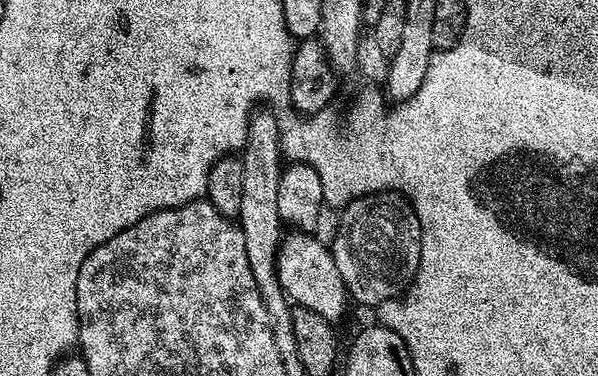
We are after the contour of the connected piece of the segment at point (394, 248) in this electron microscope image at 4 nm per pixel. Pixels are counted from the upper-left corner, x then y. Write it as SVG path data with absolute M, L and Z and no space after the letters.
M370 192L364 198L355 198L344 207L345 215L337 226L337 235L331 241L333 259L349 290L350 299L361 306L375 308L381 302L398 297L413 281L421 255L421 225L408 198L397 192Z

